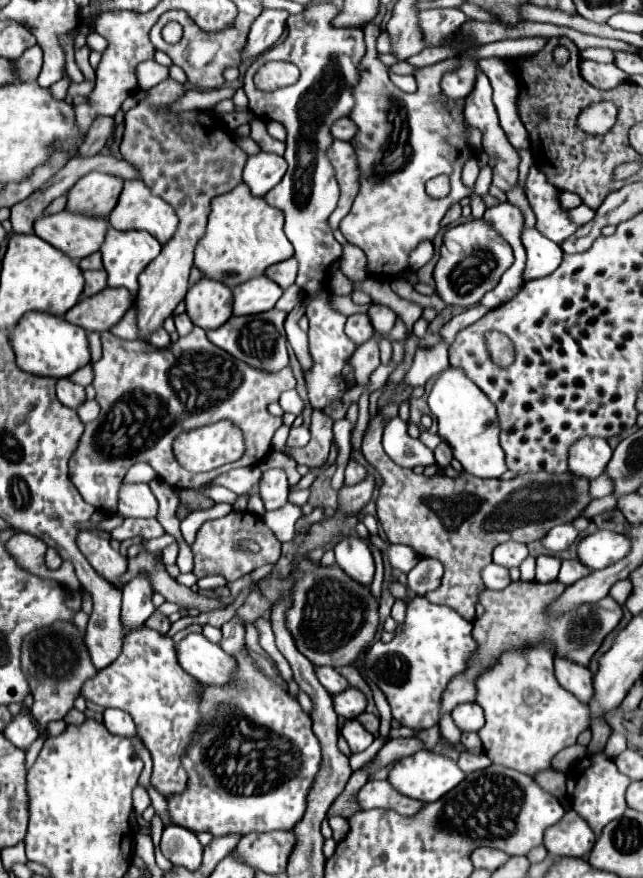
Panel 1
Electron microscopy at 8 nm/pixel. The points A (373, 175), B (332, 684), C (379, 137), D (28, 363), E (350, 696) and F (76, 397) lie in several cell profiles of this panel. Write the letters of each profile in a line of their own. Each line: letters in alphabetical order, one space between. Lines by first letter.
A C
B
D
E
F

